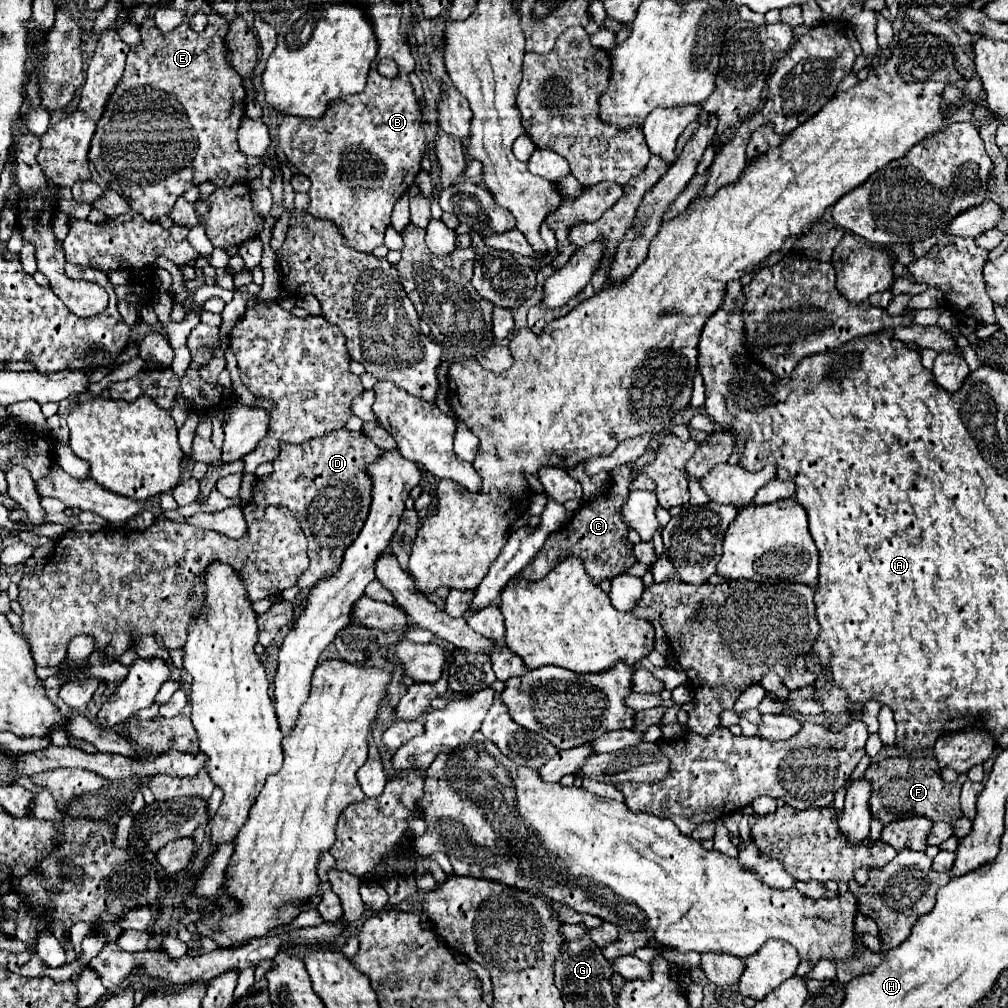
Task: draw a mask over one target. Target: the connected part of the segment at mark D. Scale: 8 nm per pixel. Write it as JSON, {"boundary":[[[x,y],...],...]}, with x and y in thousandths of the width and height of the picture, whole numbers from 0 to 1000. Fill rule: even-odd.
{"boundary":[[[341,425],[329,427],[302,440],[278,438],[272,468],[254,476],[250,498],[254,502],[284,502],[292,508],[306,534],[308,562],[294,577],[298,585],[308,585],[317,575],[335,567],[341,546],[353,536],[365,512],[367,476],[361,468],[361,460],[373,456],[377,448],[379,446],[359,429],[345,429]]]}

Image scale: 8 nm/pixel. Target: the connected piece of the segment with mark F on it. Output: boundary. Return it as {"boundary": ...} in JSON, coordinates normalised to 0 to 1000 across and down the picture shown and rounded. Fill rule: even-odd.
{"boundary":[[[923,750],[879,752],[873,756],[865,756],[857,772],[865,776],[865,792],[863,792],[865,808],[873,810],[877,817],[903,808],[915,808],[927,815],[931,813],[946,815],[954,810],[954,804],[952,804],[954,778],[950,774],[937,776],[931,768],[931,760],[923,756]]]}

